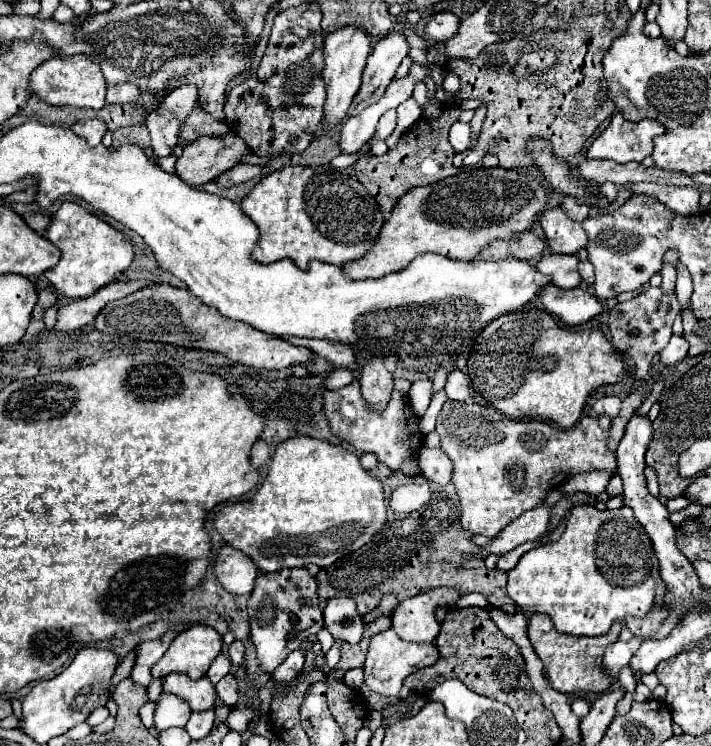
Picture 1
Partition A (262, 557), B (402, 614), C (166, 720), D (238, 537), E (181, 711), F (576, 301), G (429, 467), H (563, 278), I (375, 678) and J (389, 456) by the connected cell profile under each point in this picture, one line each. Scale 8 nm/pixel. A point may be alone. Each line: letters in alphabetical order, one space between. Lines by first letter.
A D
B
C E
F
G
H
I
J

